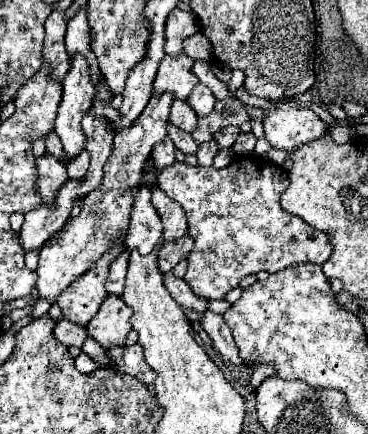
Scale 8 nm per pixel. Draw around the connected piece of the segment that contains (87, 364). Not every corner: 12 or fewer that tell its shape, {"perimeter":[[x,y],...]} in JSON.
{"perimeter":[[84,353],[75,357],[76,368],[91,373],[101,367]]}

